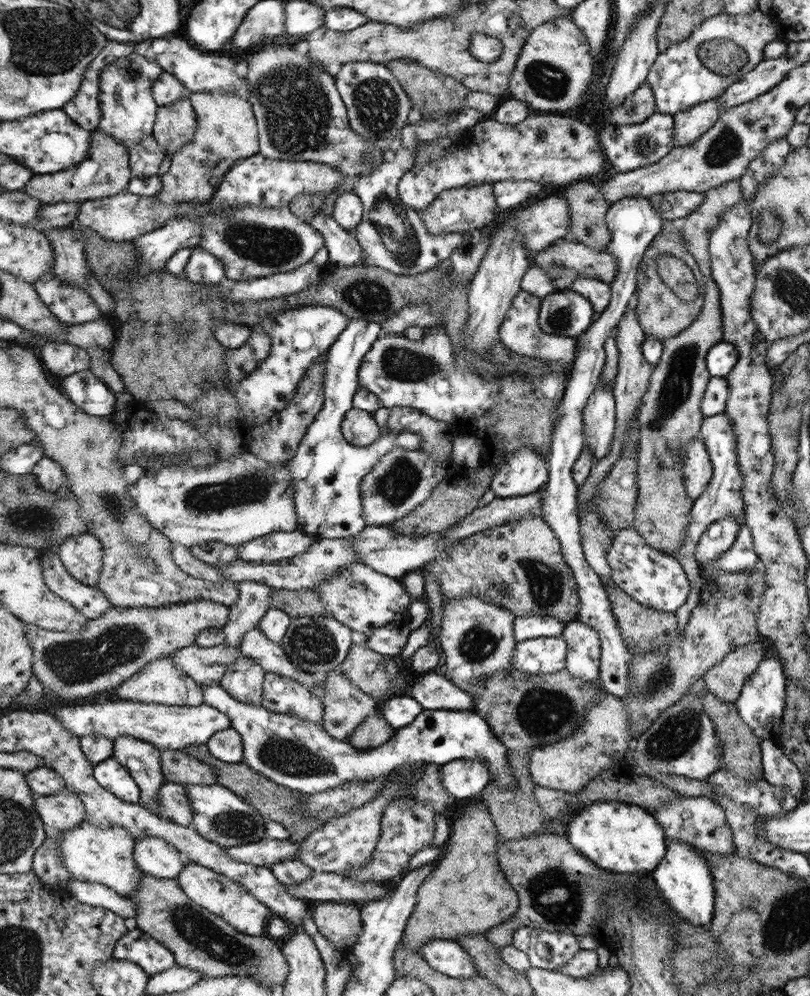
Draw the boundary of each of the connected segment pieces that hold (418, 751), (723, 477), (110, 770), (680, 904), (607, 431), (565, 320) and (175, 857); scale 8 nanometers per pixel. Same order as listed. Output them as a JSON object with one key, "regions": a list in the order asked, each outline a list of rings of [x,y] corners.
{"regions":[[[[220,684],[202,687],[202,690],[205,693],[205,702],[229,715],[232,719],[231,727],[240,734],[244,758],[242,765],[248,765],[253,771],[259,772],[278,786],[285,786],[301,794],[314,794],[346,783],[374,780],[374,778],[390,774],[395,768],[410,763],[428,762],[441,766],[456,760],[478,760],[478,762],[488,764],[492,781],[499,787],[515,789],[520,785],[520,781],[514,775],[517,767],[512,766],[512,762],[516,763],[516,761],[510,758],[505,744],[497,737],[496,732],[492,731],[486,720],[474,710],[423,710],[408,726],[397,729],[390,741],[382,746],[374,749],[356,749],[349,743],[336,741],[315,722],[266,710],[261,704],[240,702],[226,693]]],[[[725,413],[705,417],[704,424],[701,426],[700,437],[704,439],[706,449],[708,449],[708,453],[712,458],[713,478],[705,492],[693,501],[688,540],[680,550],[675,552],[674,558],[676,558],[676,555],[695,558],[695,550],[699,538],[717,520],[735,516],[740,524],[745,524],[745,502],[741,493],[743,474],[738,462],[736,435],[734,434],[730,418]]],[[[108,758],[99,762],[94,766],[93,774],[106,790],[118,798],[131,803],[140,802],[141,791],[136,779],[116,759]]],[[[678,839],[668,841],[668,852],[664,860],[653,870],[651,877],[670,908],[694,926],[709,927],[713,920],[716,898],[714,875],[709,863],[696,847]]],[[[600,381],[582,412],[586,446],[595,458],[594,465],[608,454],[615,429],[616,405],[613,391]]],[[[572,289],[555,291],[541,299],[539,323],[546,334],[577,338],[595,317],[593,303]]],[[[157,835],[138,840],[133,857],[142,873],[152,874],[156,878],[177,878],[186,865],[177,847]]]]}

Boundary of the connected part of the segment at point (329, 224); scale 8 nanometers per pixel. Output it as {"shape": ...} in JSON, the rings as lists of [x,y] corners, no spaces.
{"shape":[[[318,210],[309,222],[310,226],[321,233],[326,238],[326,246],[332,266],[352,267],[364,265],[363,250],[361,243],[354,233],[345,231],[333,219],[332,214],[324,215],[322,210]]]}

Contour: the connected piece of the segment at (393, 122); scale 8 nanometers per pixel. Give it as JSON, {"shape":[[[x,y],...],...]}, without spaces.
{"shape":[[[348,62],[344,68],[336,75],[337,89],[341,93],[342,100],[348,110],[348,117],[354,132],[362,135],[364,139],[369,140],[370,144],[374,144],[376,151],[387,150],[389,147],[380,148],[382,140],[392,140],[394,132],[400,130],[408,124],[408,112],[412,108],[411,99],[408,97],[408,92],[404,89],[401,83],[393,75],[393,71],[388,66],[378,62]]]}

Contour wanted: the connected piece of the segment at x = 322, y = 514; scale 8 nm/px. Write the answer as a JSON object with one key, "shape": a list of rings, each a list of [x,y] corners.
{"shape":[[[366,318],[349,319],[344,332],[329,349],[325,357],[325,406],[309,426],[296,456],[287,461],[293,475],[293,490],[296,490],[296,511],[298,511],[298,530],[320,539],[351,538],[366,528],[361,505],[362,479],[372,472],[374,466],[393,448],[418,450],[423,438],[410,431],[394,433],[388,431],[370,445],[370,448],[352,446],[341,431],[341,422],[353,409],[353,396],[360,388],[359,375],[365,354],[378,340],[381,323],[370,322]]]}

